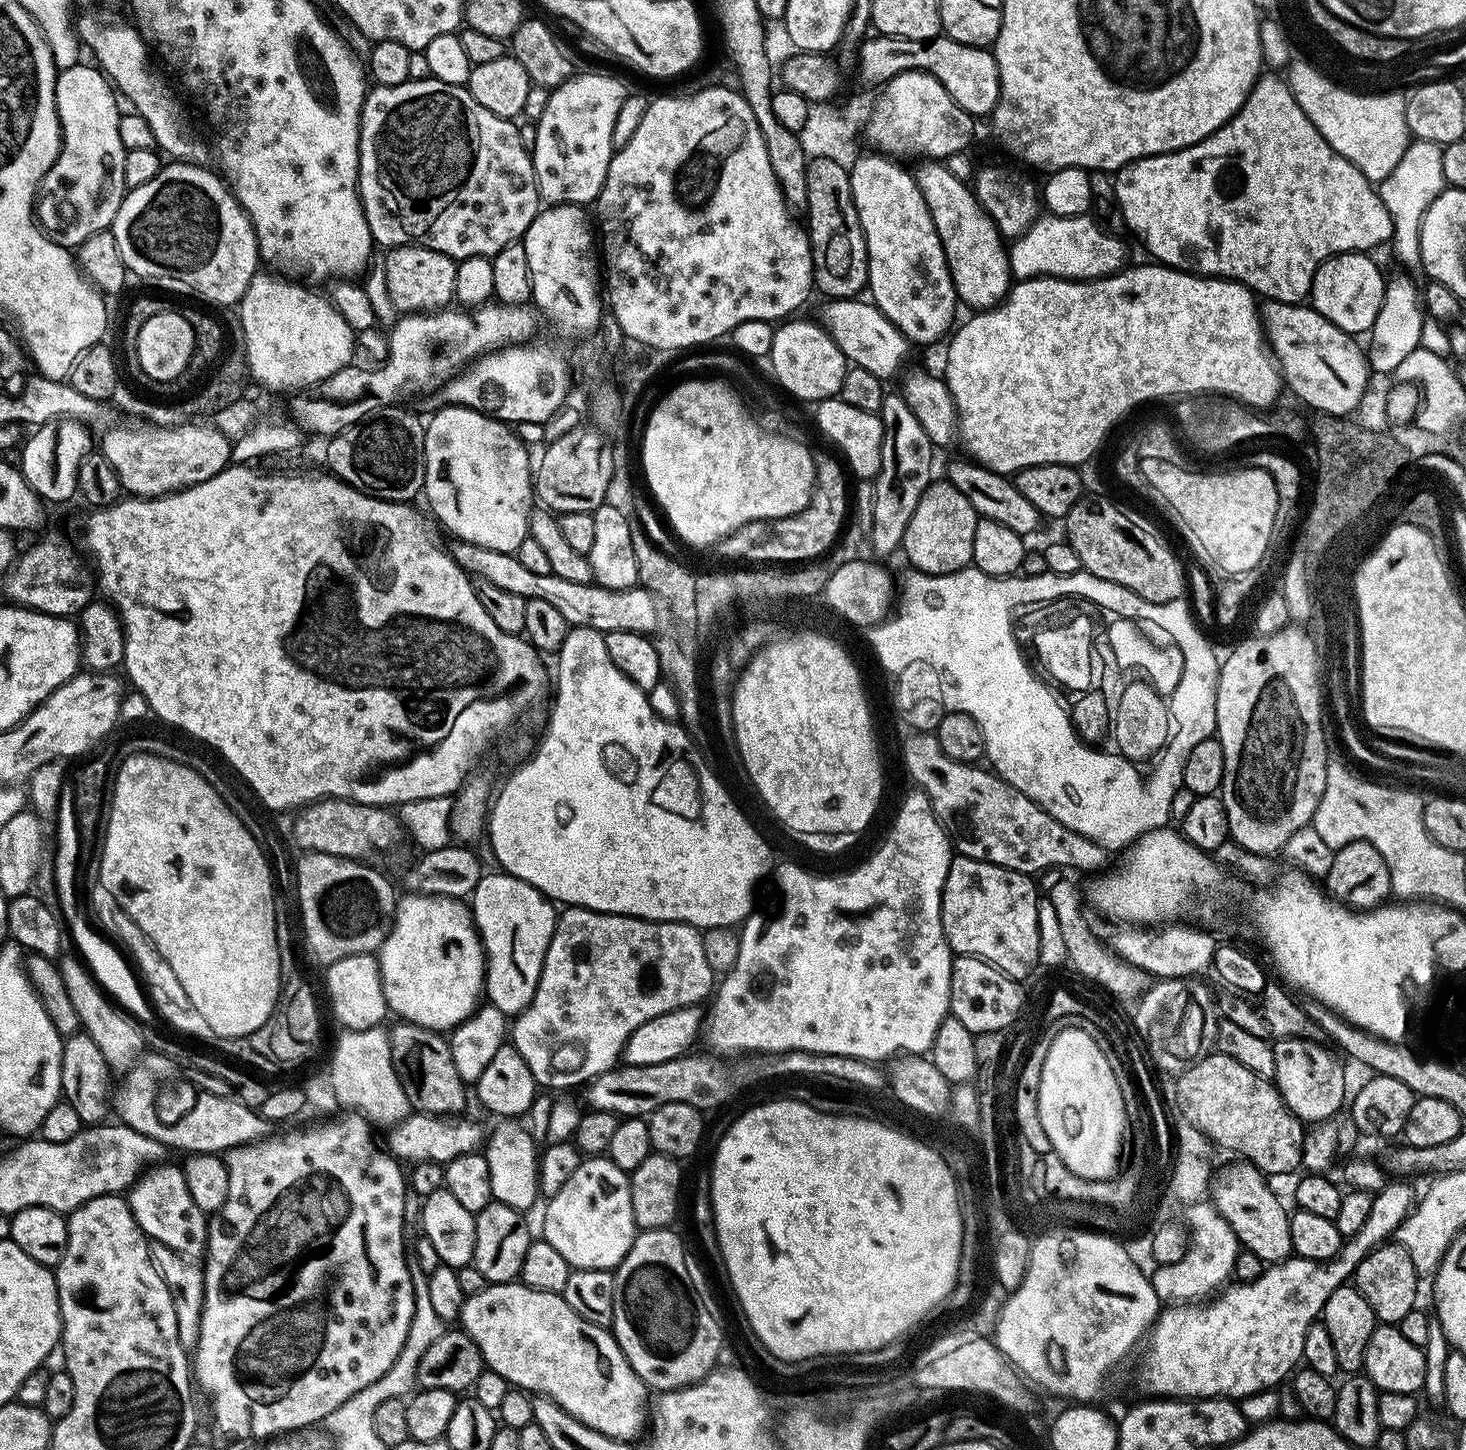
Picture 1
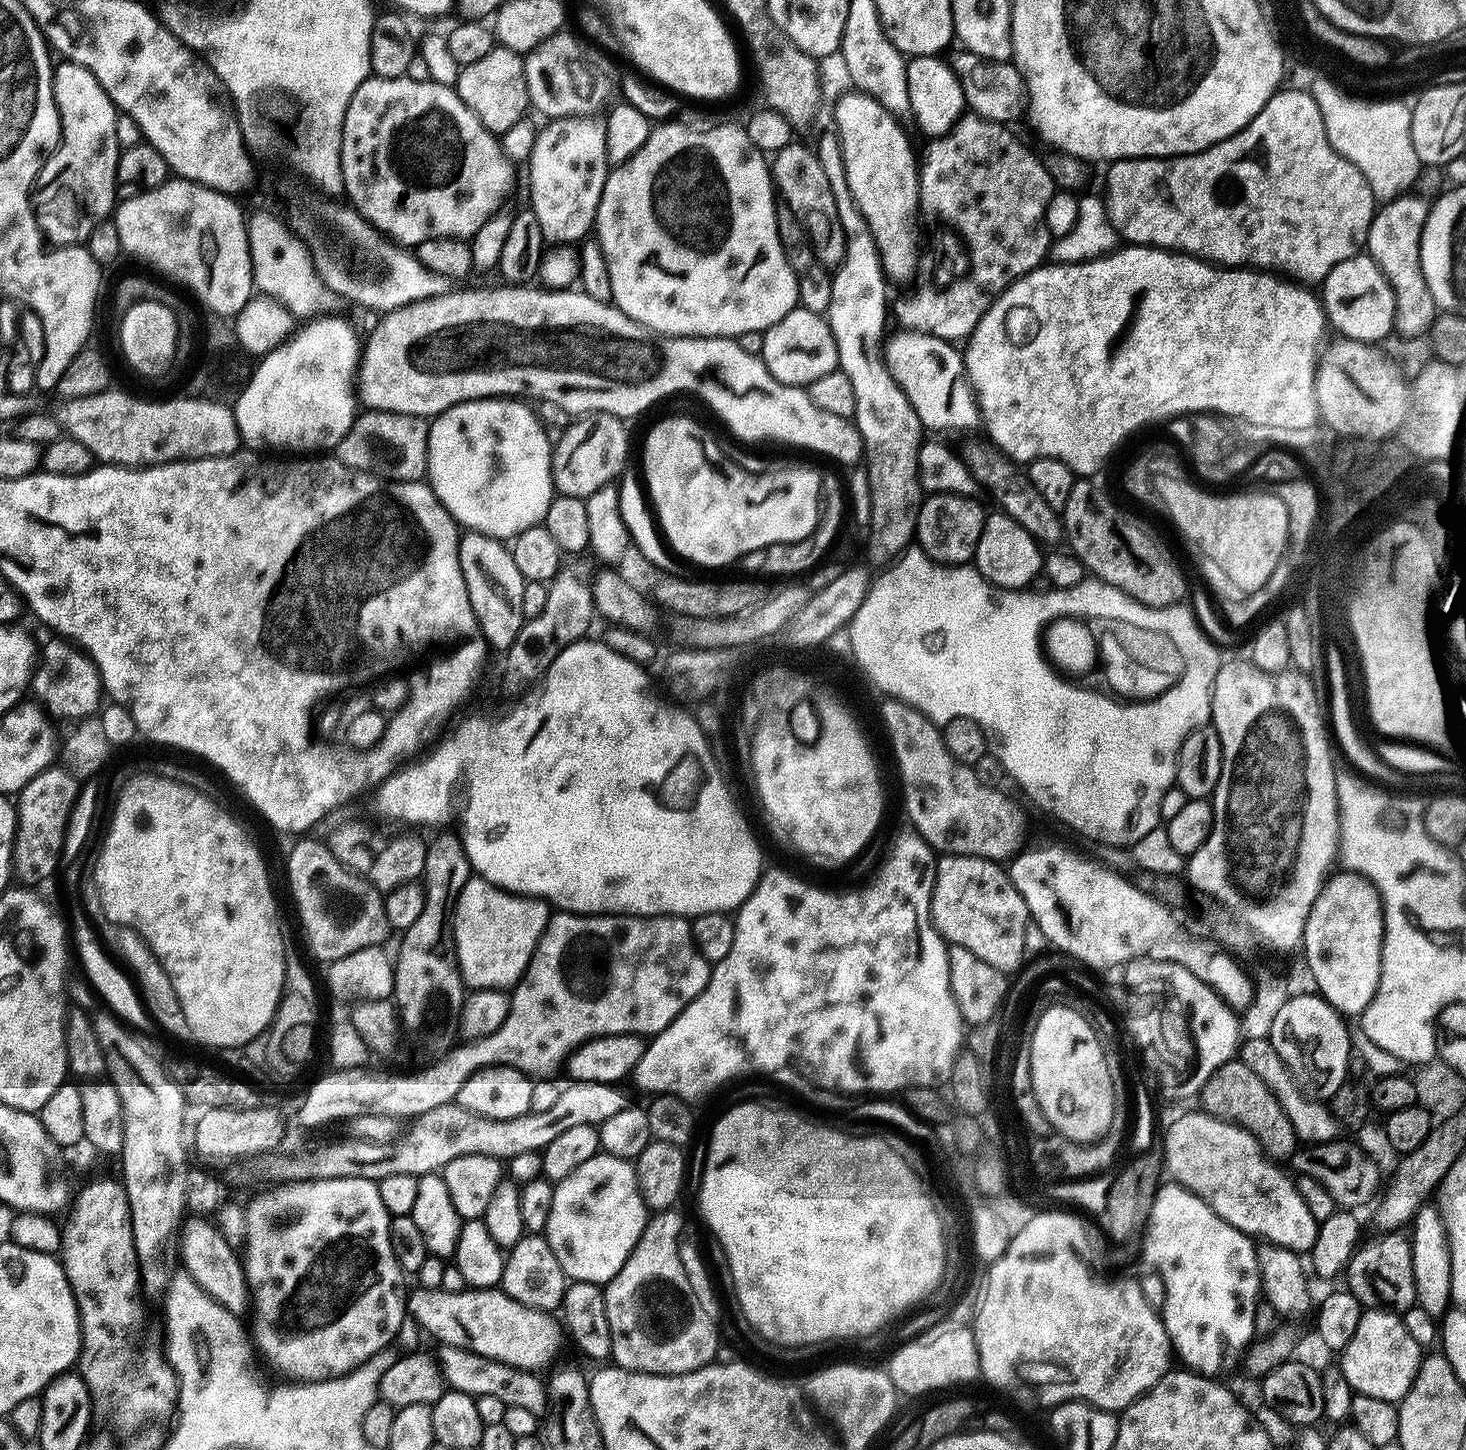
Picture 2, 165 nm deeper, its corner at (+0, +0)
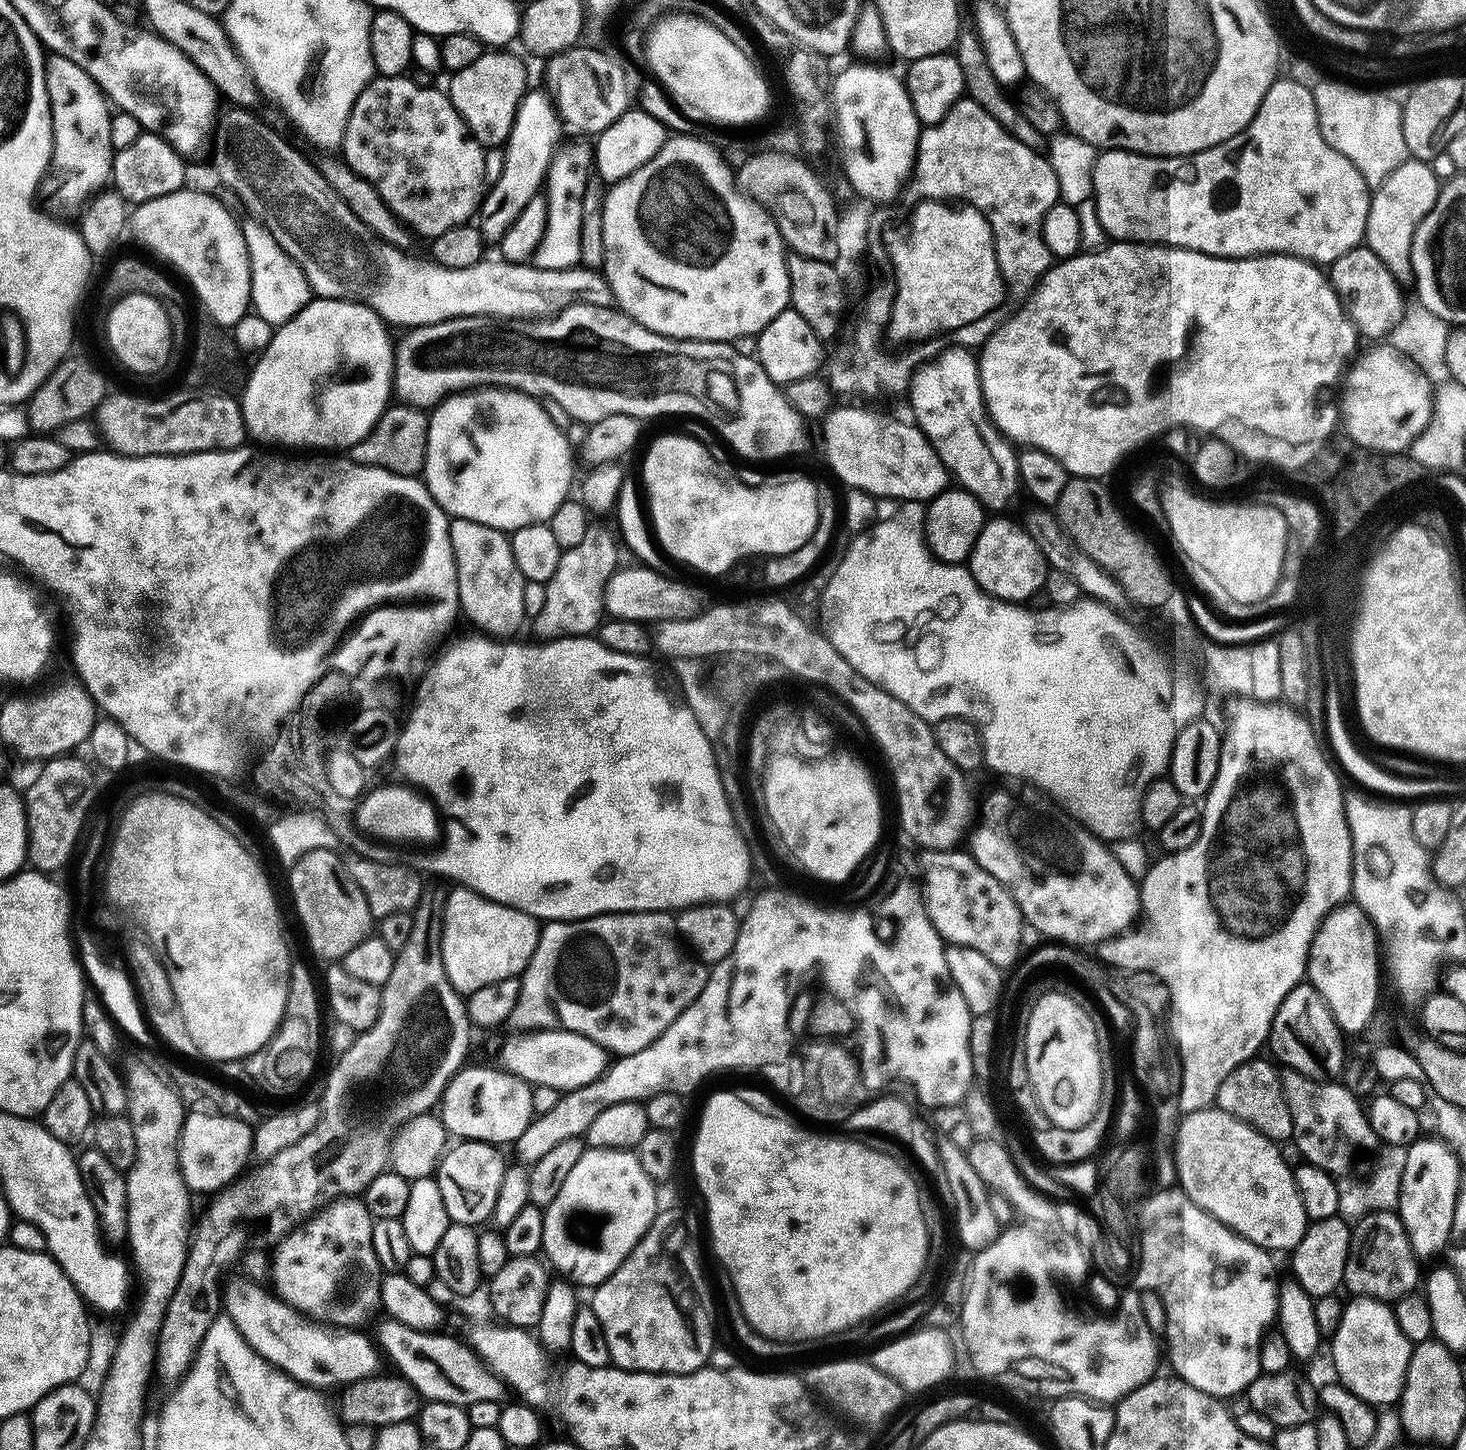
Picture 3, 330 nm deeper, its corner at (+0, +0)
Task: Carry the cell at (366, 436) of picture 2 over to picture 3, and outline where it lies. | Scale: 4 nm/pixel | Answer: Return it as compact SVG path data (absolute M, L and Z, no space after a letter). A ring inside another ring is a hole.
M403 402L393 403L385 408L370 434L366 434L362 442L350 449L350 459L356 464L381 468L399 476L416 476L423 473L428 445L428 417L429 413L423 408L414 408Z

